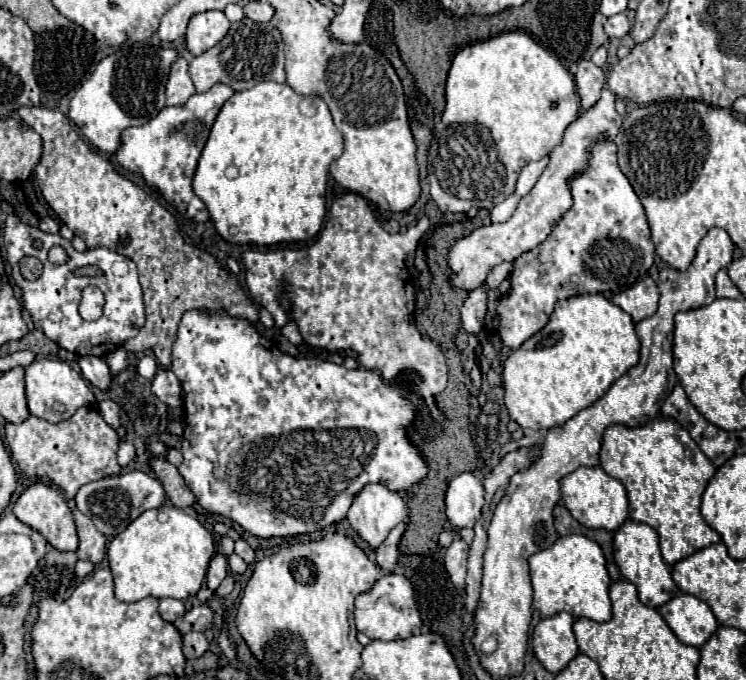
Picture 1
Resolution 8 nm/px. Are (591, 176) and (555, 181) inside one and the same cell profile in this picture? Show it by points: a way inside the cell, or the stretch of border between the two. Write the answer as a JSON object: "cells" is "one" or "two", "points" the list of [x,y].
{"cells":"two","points":[[556,221],[573,205],[568,188],[568,179],[573,174],[579,173],[586,168],[587,162],[591,157],[589,149],[598,138]]}

